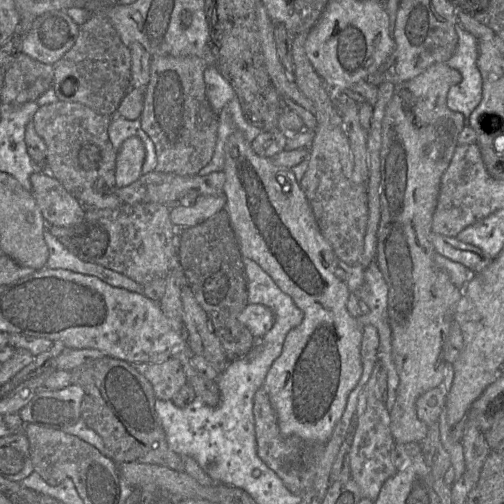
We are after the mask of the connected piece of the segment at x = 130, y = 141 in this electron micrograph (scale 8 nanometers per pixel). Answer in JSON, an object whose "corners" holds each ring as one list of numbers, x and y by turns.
{"corners":[[127,138,116,154,115,186,124,187,142,175,142,166,145,160,145,147,140,138]]}

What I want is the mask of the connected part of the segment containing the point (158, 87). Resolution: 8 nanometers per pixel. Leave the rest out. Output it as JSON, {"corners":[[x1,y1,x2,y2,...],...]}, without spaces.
{"corners":[[152,55,150,79,144,91,141,129,155,146,154,171,177,175,196,175,211,160,217,140,218,119,205,93,204,58]]}

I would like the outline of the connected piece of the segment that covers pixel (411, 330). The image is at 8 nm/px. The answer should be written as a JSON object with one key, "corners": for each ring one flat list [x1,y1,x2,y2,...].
{"corners":[[445,62,436,63,428,67,424,72,415,78,398,85,395,93,388,102,385,113,382,119,382,140,380,149,380,183,379,183,379,202,380,202,380,221,377,233,376,253,374,263,381,272,384,281,386,282,387,293,387,313,388,322,392,331,392,357,395,365,395,370,399,376,399,384,396,390,395,402,390,410,390,431,395,443,422,443,428,432,428,426,421,421,417,416,416,400,425,392,442,386,445,379,445,354,448,348,448,336,452,323,455,320,455,311,459,303,462,290,452,284,448,275,436,267,433,262,434,248,429,241,431,232,432,214,437,204,439,186,441,176,449,166,453,157,454,151,458,145,458,136,462,129,466,126,467,121,462,113,452,111,447,106,447,94,453,85,460,83,462,76,459,71,449,67]]}

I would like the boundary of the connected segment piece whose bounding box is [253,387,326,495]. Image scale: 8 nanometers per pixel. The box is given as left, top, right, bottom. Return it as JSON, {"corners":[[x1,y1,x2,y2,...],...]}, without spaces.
{"corners":[[263,387,254,395,253,414,258,456,278,475,291,493,302,495,312,484,326,443,307,442,296,437,284,436,280,431,276,412]]}

